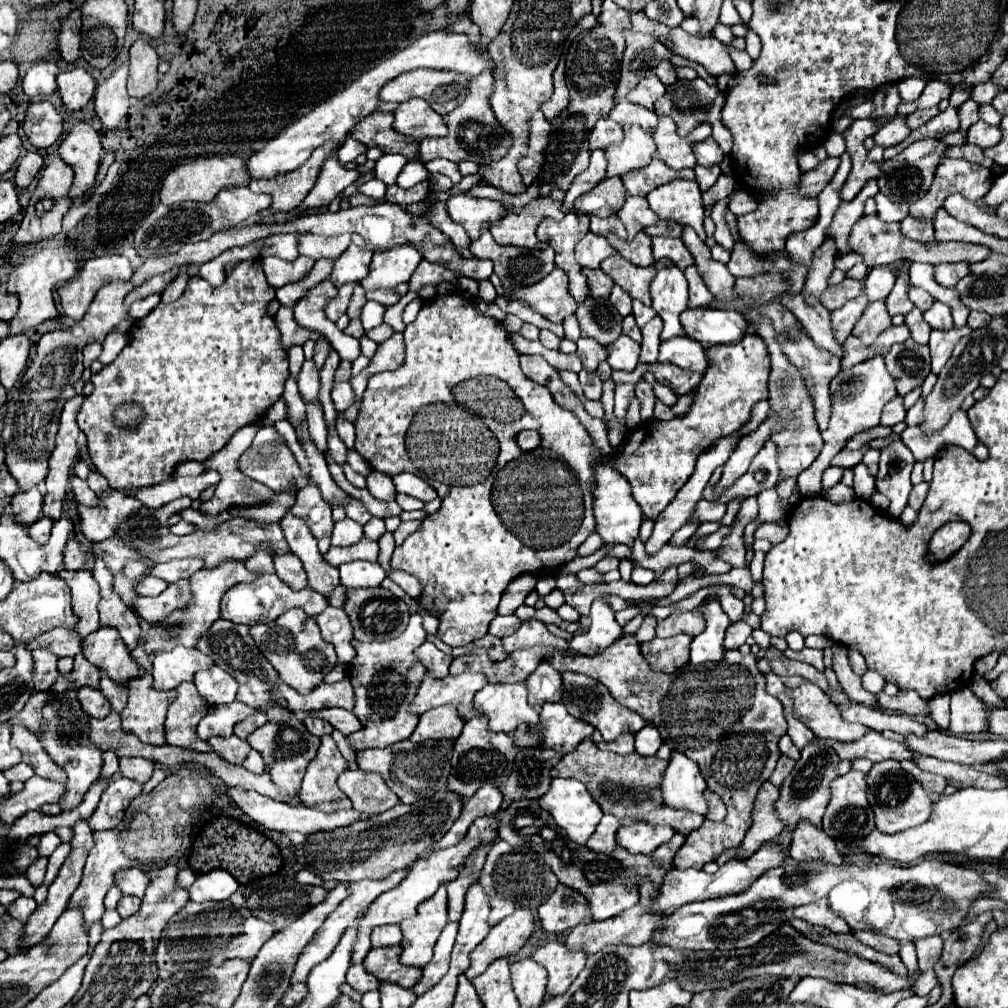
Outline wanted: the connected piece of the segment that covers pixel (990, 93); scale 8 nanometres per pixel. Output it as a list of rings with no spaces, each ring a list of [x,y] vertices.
[[[982,83],[982,85],[976,85],[974,89],[972,89],[972,99],[976,101],[976,103],[980,103],[980,105],[984,105],[984,103],[992,103],[992,99],[996,97],[996,93],[1000,91],[1000,87],[996,87],[994,83]]]

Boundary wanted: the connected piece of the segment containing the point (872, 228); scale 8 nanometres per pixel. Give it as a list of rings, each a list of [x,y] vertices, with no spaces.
[[[878,213],[874,215],[864,215],[852,229],[848,237],[848,247],[850,251],[862,255],[864,263],[868,267],[878,267],[878,265],[888,265],[894,263],[896,259],[908,259],[908,261],[920,261],[920,263],[956,263],[956,261],[968,261],[976,263],[988,257],[988,247],[984,245],[972,245],[972,243],[920,243],[912,241],[902,235],[900,223],[884,223]]]

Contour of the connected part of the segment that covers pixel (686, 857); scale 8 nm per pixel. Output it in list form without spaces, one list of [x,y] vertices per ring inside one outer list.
[[[622,635],[596,657],[550,653],[546,661],[560,673],[584,673],[604,683],[618,703],[638,711],[646,721],[656,725],[672,749],[678,747],[686,757],[696,761],[706,785],[726,803],[728,815],[722,823],[702,823],[700,829],[686,837],[674,859],[678,869],[702,869],[722,851],[742,843],[750,827],[754,797],[760,785],[770,779],[780,757],[778,739],[786,733],[782,703],[766,693],[766,679],[756,667],[756,655],[744,657],[740,651],[726,651],[720,663],[686,663],[676,673],[666,675],[654,673],[648,667],[634,635]]]

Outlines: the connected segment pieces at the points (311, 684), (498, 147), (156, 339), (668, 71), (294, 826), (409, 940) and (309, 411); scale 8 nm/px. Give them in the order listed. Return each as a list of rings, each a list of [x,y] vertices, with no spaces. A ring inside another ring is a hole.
[[[290,609],[278,617],[276,623],[254,625],[250,629],[252,639],[264,657],[274,665],[280,679],[298,693],[310,693],[336,665],[336,651],[330,643],[322,641],[320,629],[314,617],[308,617],[302,609]]]
[[[482,73],[470,81],[470,93],[466,95],[466,101],[446,115],[448,135],[438,139],[424,139],[420,141],[420,157],[424,161],[432,159],[448,159],[454,163],[460,161],[474,161],[474,163],[492,163],[498,161],[508,153],[512,147],[512,135],[504,131],[504,127],[498,123],[492,107],[490,107],[490,95],[494,91],[494,77],[492,73]],[[500,131],[500,133],[498,133]]]
[[[242,261],[236,263],[234,269],[230,273],[226,273],[226,281],[220,287],[212,287],[206,279],[202,277],[192,277],[186,285],[186,291],[182,293],[180,299],[176,299],[174,303],[160,303],[150,315],[146,315],[144,319],[138,319],[132,323],[132,327],[128,329],[128,345],[122,349],[122,353],[106,367],[102,367],[98,373],[92,375],[92,383],[94,383],[94,391],[90,397],[84,399],[82,409],[78,413],[78,427],[86,433],[88,439],[88,453],[92,463],[96,465],[96,471],[102,473],[110,487],[116,491],[122,491],[126,495],[132,495],[136,489],[140,487],[148,487],[148,485],[158,485],[162,481],[168,481],[172,477],[172,473],[176,471],[176,467],[184,461],[206,461],[208,457],[212,457],[214,453],[218,453],[218,449],[224,449],[224,445],[228,445],[230,437],[242,429],[248,423],[258,423],[262,419],[262,415],[282,397],[284,393],[284,383],[286,377],[290,377],[288,371],[288,355],[286,349],[280,343],[280,331],[274,323],[274,319],[266,313],[268,303],[274,299],[274,287],[268,285],[266,275],[262,273],[262,265],[260,261]],[[128,403],[128,405],[138,405],[142,409],[142,421],[134,427],[118,427],[114,421],[114,411],[118,409],[118,405]]]
[[[660,61],[656,67],[656,75],[666,86],[672,85],[677,81],[675,67],[670,61]]]
[[[230,787],[226,789],[226,795],[246,813],[250,815],[250,819],[256,823],[256,825],[262,825],[266,829],[274,829],[274,831],[282,831],[282,833],[292,833],[292,831],[298,831],[302,835],[312,835],[312,833],[318,833],[318,831],[330,831],[330,829],[336,829],[336,827],[342,827],[342,825],[350,825],[354,821],[360,821],[360,819],[366,819],[366,815],[350,809],[350,811],[336,811],[336,813],[322,813],[318,809],[310,809],[310,807],[304,807],[304,805],[288,805],[288,803],[282,803],[282,801],[274,801],[270,797],[264,797],[256,791],[246,791],[246,789],[236,789],[236,787]]]
[[[440,885],[438,891],[418,905],[416,917],[400,923],[402,929],[402,955],[400,963],[408,967],[424,967],[432,959],[432,949],[438,935],[448,923],[446,909],[446,885]]]
[[[306,403],[306,421],[308,421],[308,429],[310,429],[310,437],[314,439],[316,447],[324,453],[326,451],[326,421],[324,421],[324,413],[322,413],[322,405],[320,403]]]

